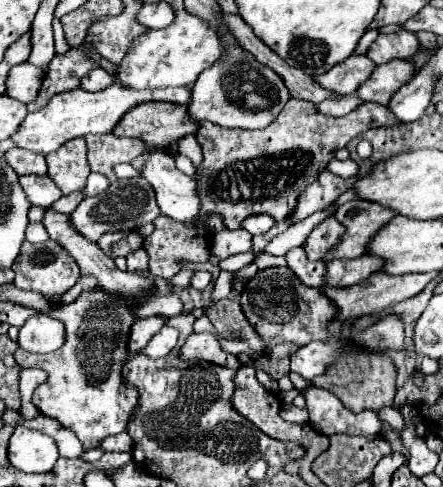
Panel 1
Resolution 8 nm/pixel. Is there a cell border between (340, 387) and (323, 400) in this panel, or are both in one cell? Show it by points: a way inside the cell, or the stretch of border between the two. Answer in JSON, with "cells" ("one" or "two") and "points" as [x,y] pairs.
{"cells":"two","points":[[312,382],[317,387],[325,388],[328,392],[332,392],[352,412],[360,413],[364,410],[373,410],[378,413]]}

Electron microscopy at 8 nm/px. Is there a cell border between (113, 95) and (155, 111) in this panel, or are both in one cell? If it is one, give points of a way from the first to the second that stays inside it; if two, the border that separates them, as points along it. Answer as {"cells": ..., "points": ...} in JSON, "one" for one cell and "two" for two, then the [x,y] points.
{"cells":"two","points":[[111,132],[120,121],[120,118],[130,108],[144,102],[162,101],[176,104],[176,106],[187,107]]}

